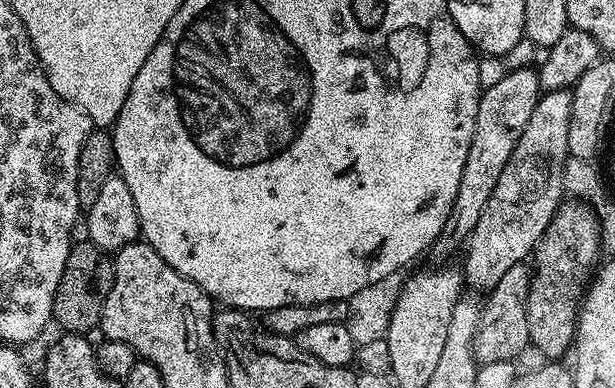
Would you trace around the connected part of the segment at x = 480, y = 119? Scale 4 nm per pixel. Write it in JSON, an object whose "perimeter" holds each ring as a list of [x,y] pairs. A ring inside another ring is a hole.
{"perimeter":[[[534,68],[507,69],[502,80],[492,88],[483,89],[476,112],[476,132],[472,132],[472,148],[468,148],[464,176],[460,176],[460,188],[456,188],[454,210],[433,244],[433,253],[446,258],[458,245],[461,247],[469,239],[470,233],[476,228],[476,220],[480,220],[480,212],[484,212],[484,204],[488,204],[488,196],[492,196],[492,188],[496,188],[496,180],[500,180],[500,172],[504,172],[504,164],[508,164],[508,156],[512,156],[524,127],[532,117],[532,108],[536,108],[539,97],[538,72]]]}

